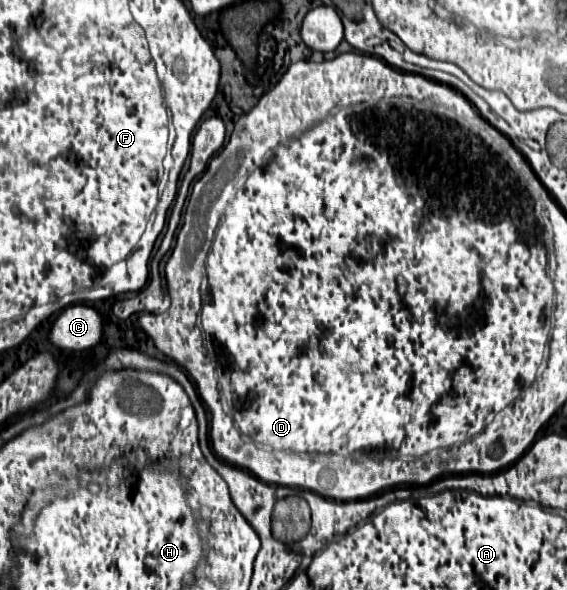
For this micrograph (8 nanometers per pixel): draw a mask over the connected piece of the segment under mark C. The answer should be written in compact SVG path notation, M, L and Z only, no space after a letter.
M87 305L65 307L47 335L49 345L59 351L83 351L101 341L101 317Z

